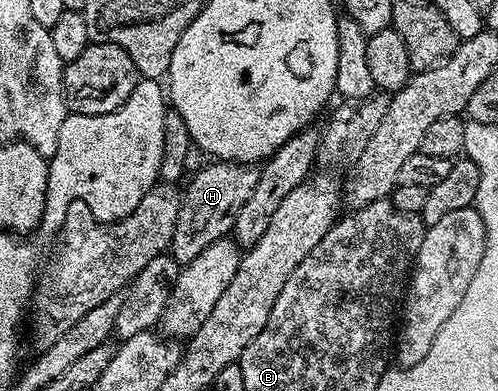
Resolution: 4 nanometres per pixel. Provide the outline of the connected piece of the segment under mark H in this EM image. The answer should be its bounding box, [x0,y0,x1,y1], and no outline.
[169,160,261,264]

